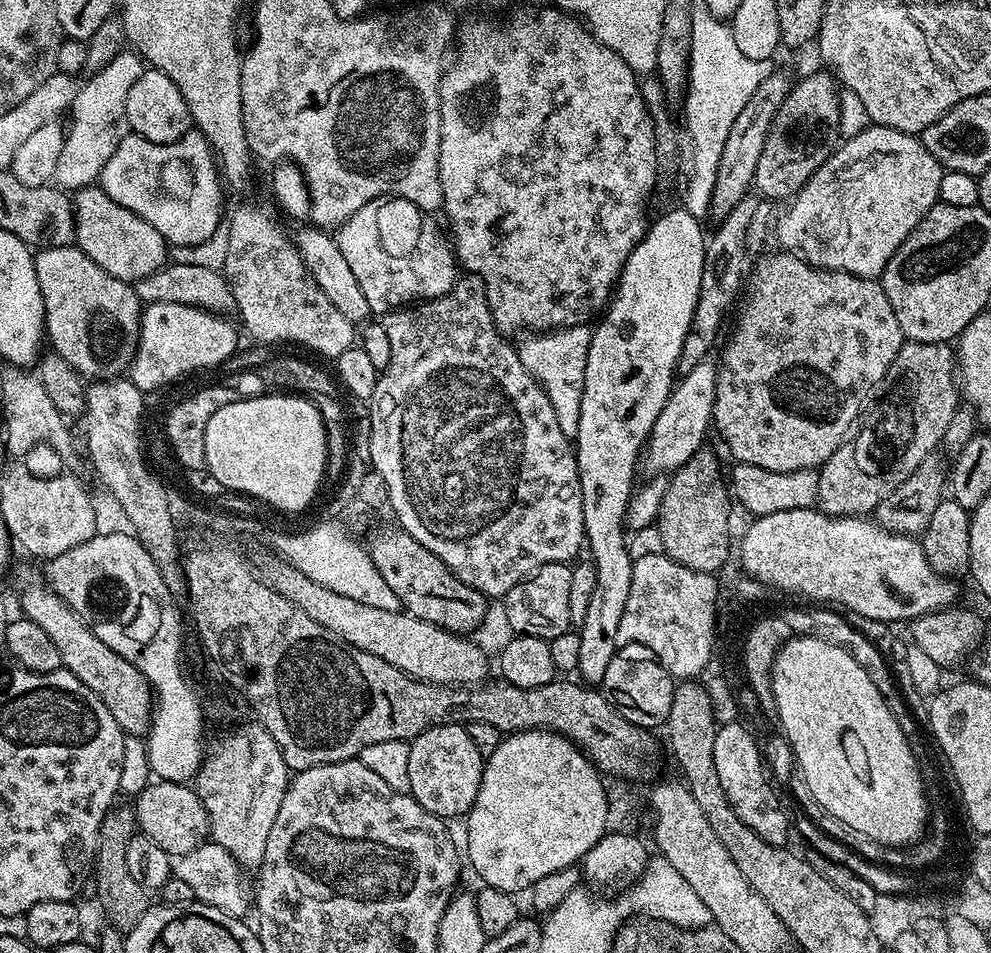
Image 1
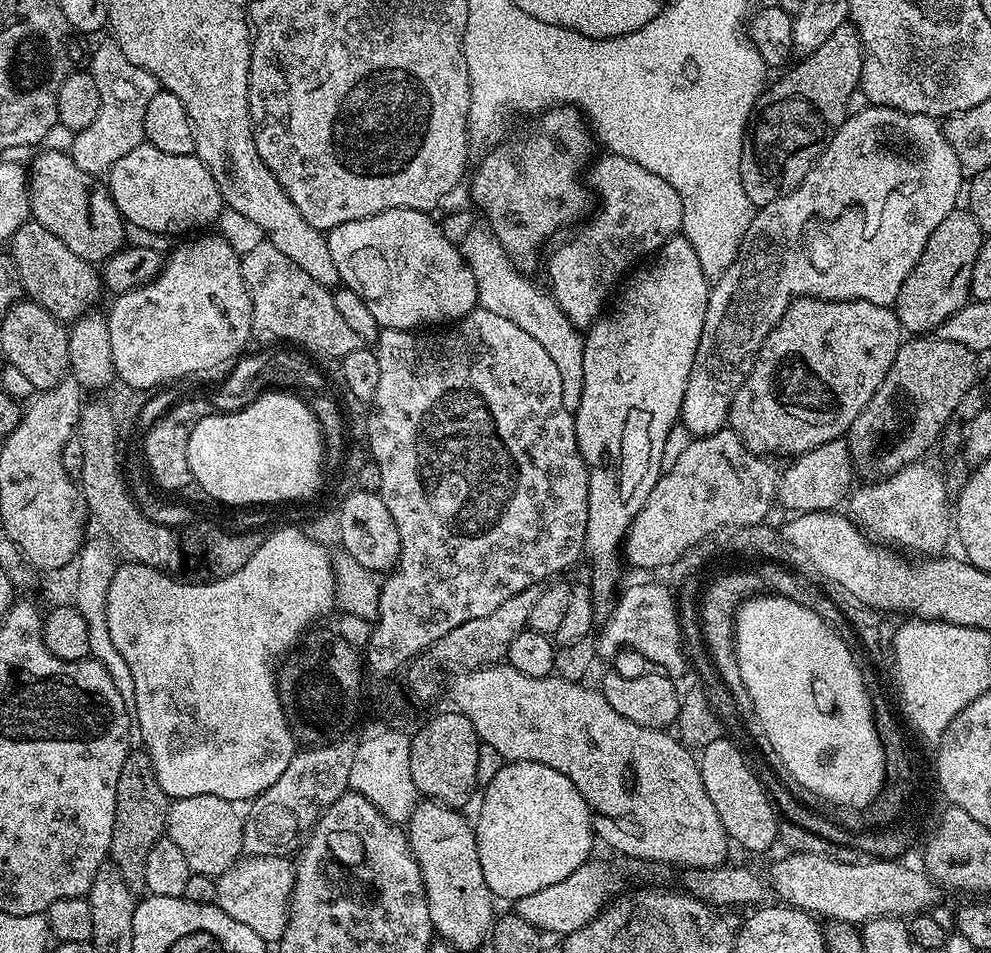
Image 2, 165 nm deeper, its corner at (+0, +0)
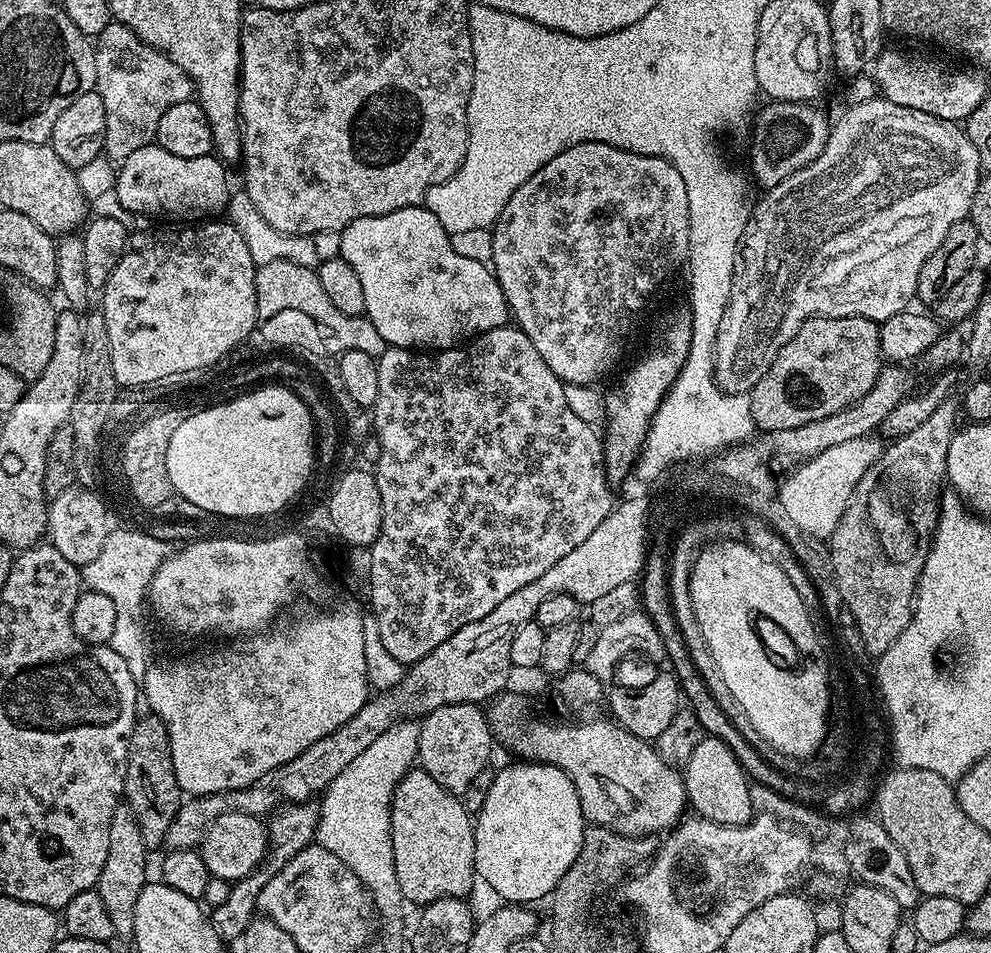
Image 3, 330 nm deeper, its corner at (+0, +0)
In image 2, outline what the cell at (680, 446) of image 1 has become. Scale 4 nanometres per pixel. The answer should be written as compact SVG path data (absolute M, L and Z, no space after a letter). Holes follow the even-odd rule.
M864 106L861 112L853 111L838 130L838 134L834 134L834 138L828 143L824 153L817 158L816 165L808 171L806 178L802 178L800 185L792 192L787 192L782 198L770 202L765 208L759 209L753 215L734 262L720 275L719 280L711 285L706 306L706 322L702 326L702 338L694 354L694 366L690 366L690 378L686 382L686 394L680 407L680 420L683 427L693 437L699 438L719 432L728 424L728 411L734 402L734 394L738 394L742 382L746 382L756 361L758 350L762 350L762 342L770 334L770 330L778 326L782 314L786 314L793 300L801 296L817 296L823 300L865 300L875 304L895 305L898 290L902 290L902 282L906 282L918 258L922 258L922 250L926 242L930 242L930 234L938 230L946 214L957 211L959 204L956 203L959 200L961 203L962 189L965 184L966 174L960 169L958 154L954 154L950 142L946 142L943 127L933 117L875 106Z

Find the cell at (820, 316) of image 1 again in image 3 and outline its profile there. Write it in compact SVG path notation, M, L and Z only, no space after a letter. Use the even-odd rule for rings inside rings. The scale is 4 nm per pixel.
M815 316L804 320L798 334L778 350L770 370L752 387L748 396L752 420L761 433L767 434L806 426L806 422L818 422L818 418L838 414L838 410L849 408L874 386L881 367L877 321L861 316Z

